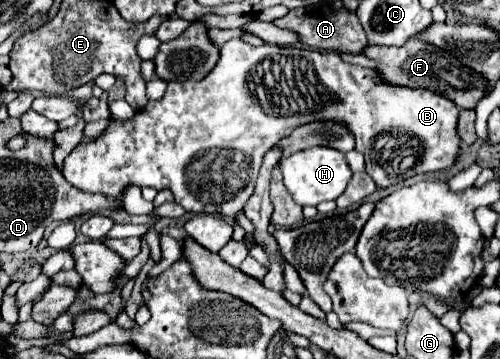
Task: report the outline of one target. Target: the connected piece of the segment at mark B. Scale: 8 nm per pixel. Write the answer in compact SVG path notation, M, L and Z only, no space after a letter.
M234 38L230 42L226 42L222 46L222 56L218 60L218 64L206 74L206 78L192 82L178 82L172 80L168 84L168 92L152 102L150 106L144 106L142 112L136 112L136 118L132 120L112 120L108 132L104 132L98 140L92 142L80 142L70 156L64 160L64 170L62 174L66 176L66 180L70 180L70 184L74 184L78 190L82 192L102 192L114 198L122 198L122 190L130 184L138 184L138 186L152 186L156 190L172 190L174 200L186 210L186 212L194 212L194 214L222 214L222 216L230 216L234 218L236 212L240 212L246 204L246 200L252 196L254 192L254 184L256 184L256 176L258 176L258 168L262 164L264 154L282 138L288 136L294 128L298 128L300 124L306 122L314 122L314 120L334 120L338 118L340 122L346 122L350 132L356 138L356 150L364 154L366 158L366 172L372 176L372 180L380 186L380 188L388 188L394 186L394 180L404 180L410 178L414 174L422 174L422 172L436 172L436 170L446 170L450 166L456 164L458 154L460 154L460 136L458 136L458 116L460 116L460 108L450 104L450 100L444 100L442 96L438 96L438 92L426 92L424 88L392 88L390 84L382 84L378 80L378 72L372 68L360 68L360 66L352 66L340 60L340 56L336 52L318 52L318 50L308 50L308 48L284 48L284 46L270 46L270 44L262 44L262 46L250 46L246 42L242 42L240 38Z

